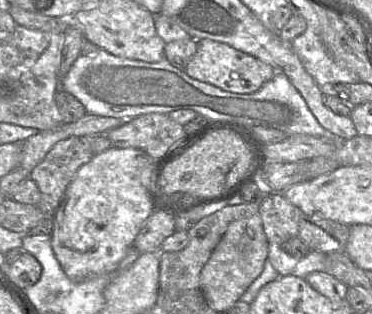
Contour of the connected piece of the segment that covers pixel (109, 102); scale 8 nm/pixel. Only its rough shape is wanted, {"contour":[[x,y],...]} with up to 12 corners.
{"contour":[[104,49],[61,83],[87,114],[192,109],[207,124],[331,133],[289,78],[250,94]]}

